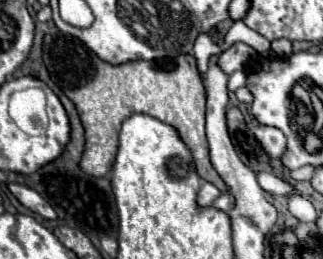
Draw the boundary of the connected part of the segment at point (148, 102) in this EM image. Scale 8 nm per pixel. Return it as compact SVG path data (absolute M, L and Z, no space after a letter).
M46 35L44 39L44 65L50 71L50 79L64 89L64 95L76 105L80 121L84 125L84 153L80 169L92 177L104 177L114 165L118 125L132 113L146 113L162 123L172 125L180 139L190 149L200 179L210 181L222 193L224 181L214 173L208 157L208 141L204 133L204 103L206 91L202 77L196 69L192 55L182 55L172 61L170 69L162 69L156 61L130 61L126 65L110 65L90 53L78 39L70 35Z

